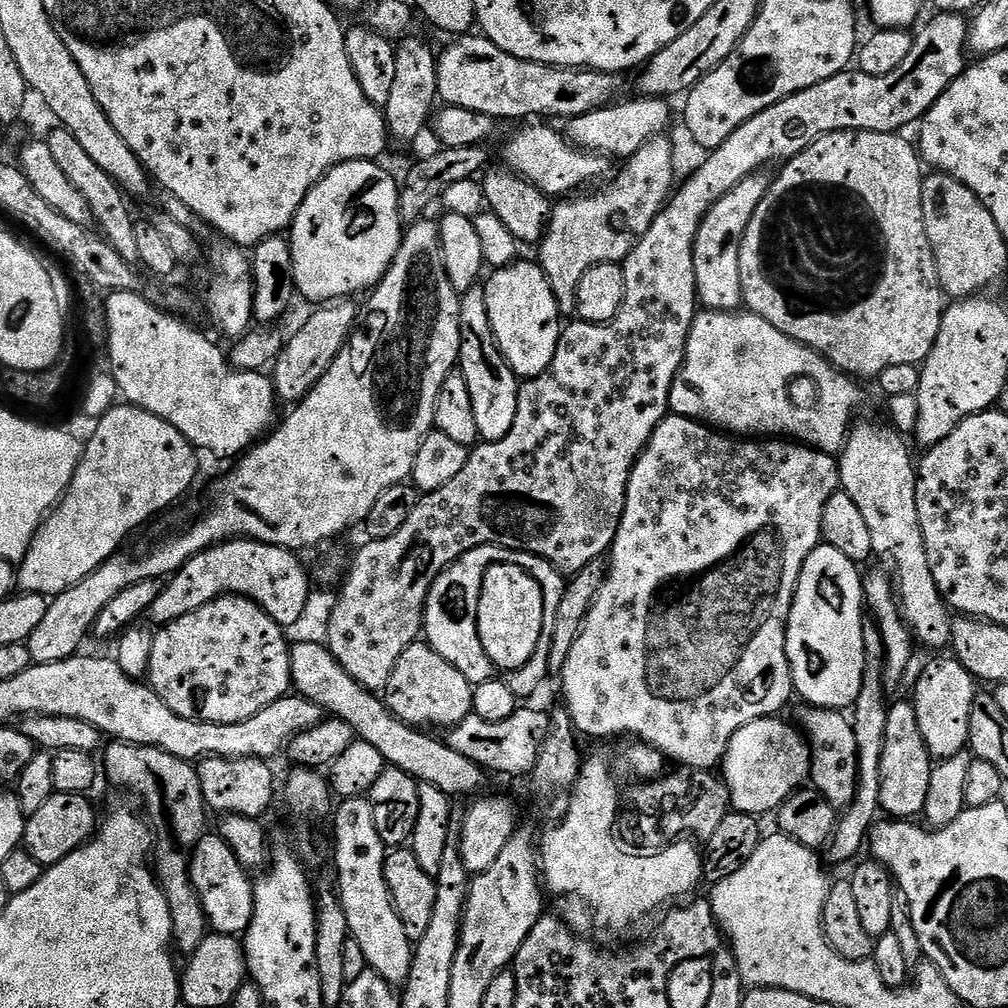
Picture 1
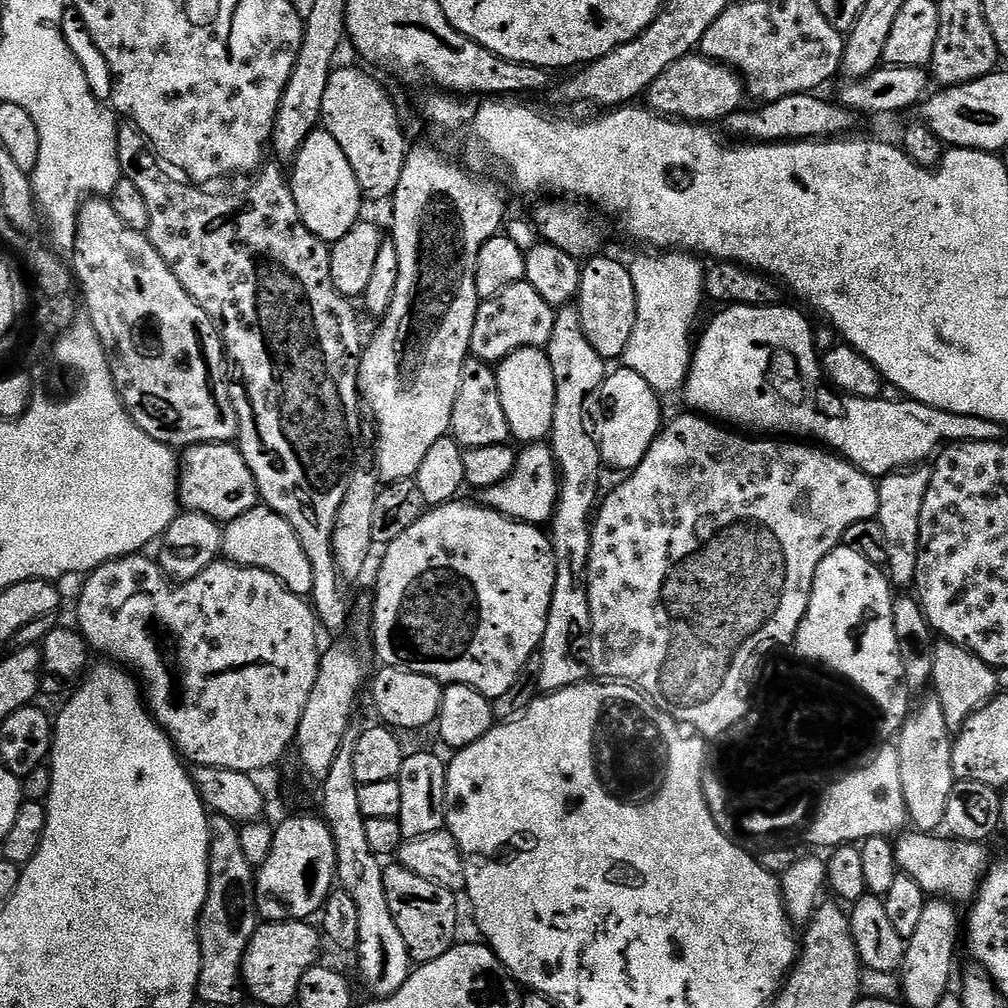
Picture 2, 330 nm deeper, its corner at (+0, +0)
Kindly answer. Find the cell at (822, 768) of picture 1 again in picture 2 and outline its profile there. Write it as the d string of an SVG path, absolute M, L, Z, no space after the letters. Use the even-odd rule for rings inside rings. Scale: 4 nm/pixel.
M904 830L895 837L894 845L896 867L903 875L914 878L929 897L947 898L953 902L968 902L975 897L990 863L990 855L983 843L953 840L944 834Z

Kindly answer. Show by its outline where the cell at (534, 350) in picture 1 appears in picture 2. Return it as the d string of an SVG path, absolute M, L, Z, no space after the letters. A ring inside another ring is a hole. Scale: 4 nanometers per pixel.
M519 348L500 361L496 377L511 439L520 440L521 445L547 441L554 422L554 370L550 370L547 351L542 348Z

